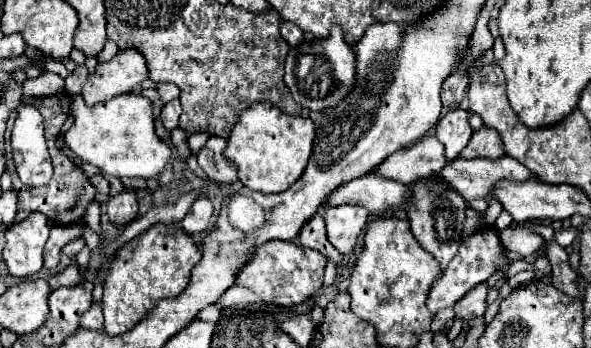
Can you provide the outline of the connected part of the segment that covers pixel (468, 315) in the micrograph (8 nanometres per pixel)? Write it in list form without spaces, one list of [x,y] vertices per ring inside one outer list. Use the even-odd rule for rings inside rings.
[[[480,283],[476,287],[470,289],[468,295],[464,295],[456,305],[454,305],[454,311],[456,311],[456,317],[468,327],[474,319],[482,317],[488,303],[486,303],[486,293],[488,293],[488,285],[486,283]]]

